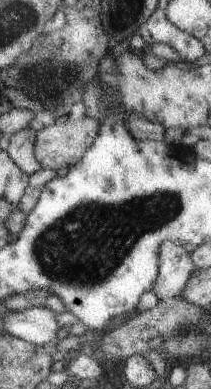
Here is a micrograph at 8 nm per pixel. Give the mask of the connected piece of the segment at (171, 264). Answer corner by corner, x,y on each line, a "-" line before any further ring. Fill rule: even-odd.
161,243
159,247
158,269
151,291
158,299
179,296
181,289
189,275
194,270
194,265
189,259
189,253
179,246
179,243

